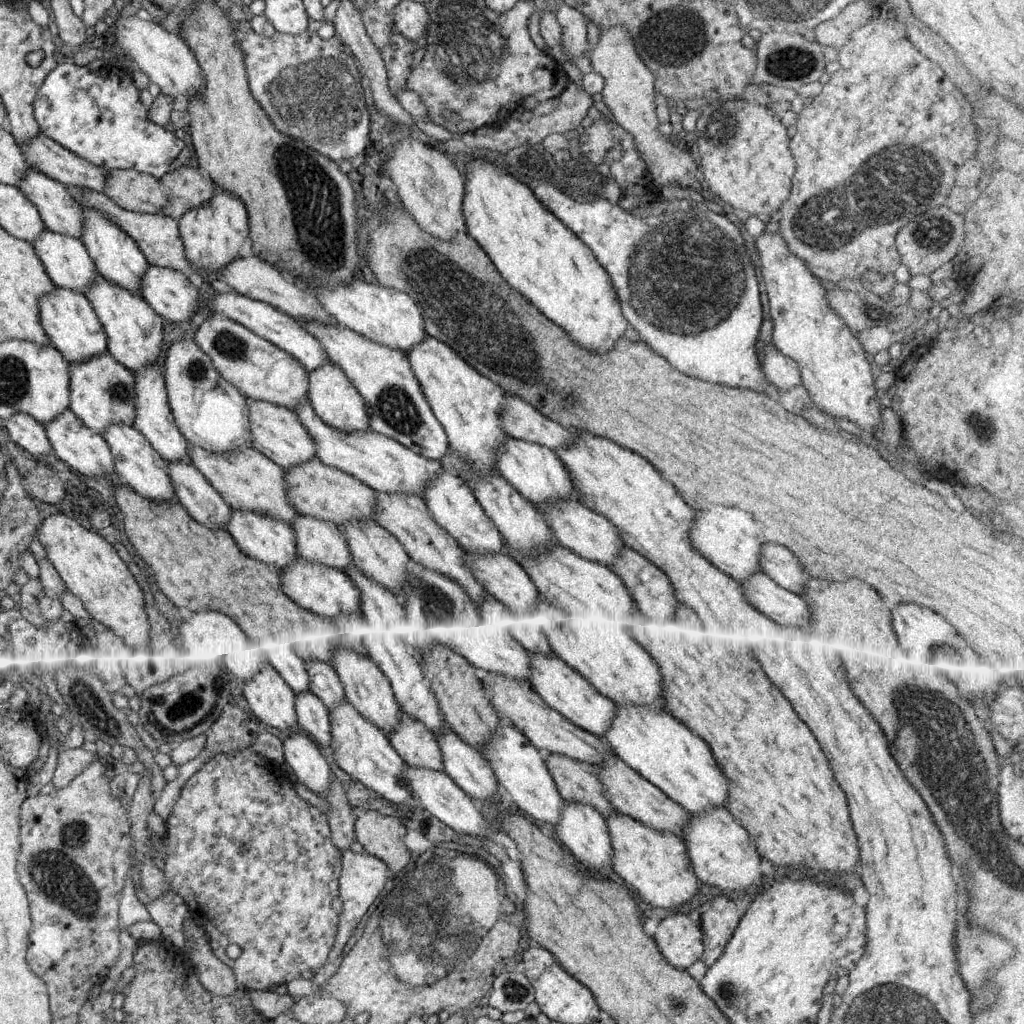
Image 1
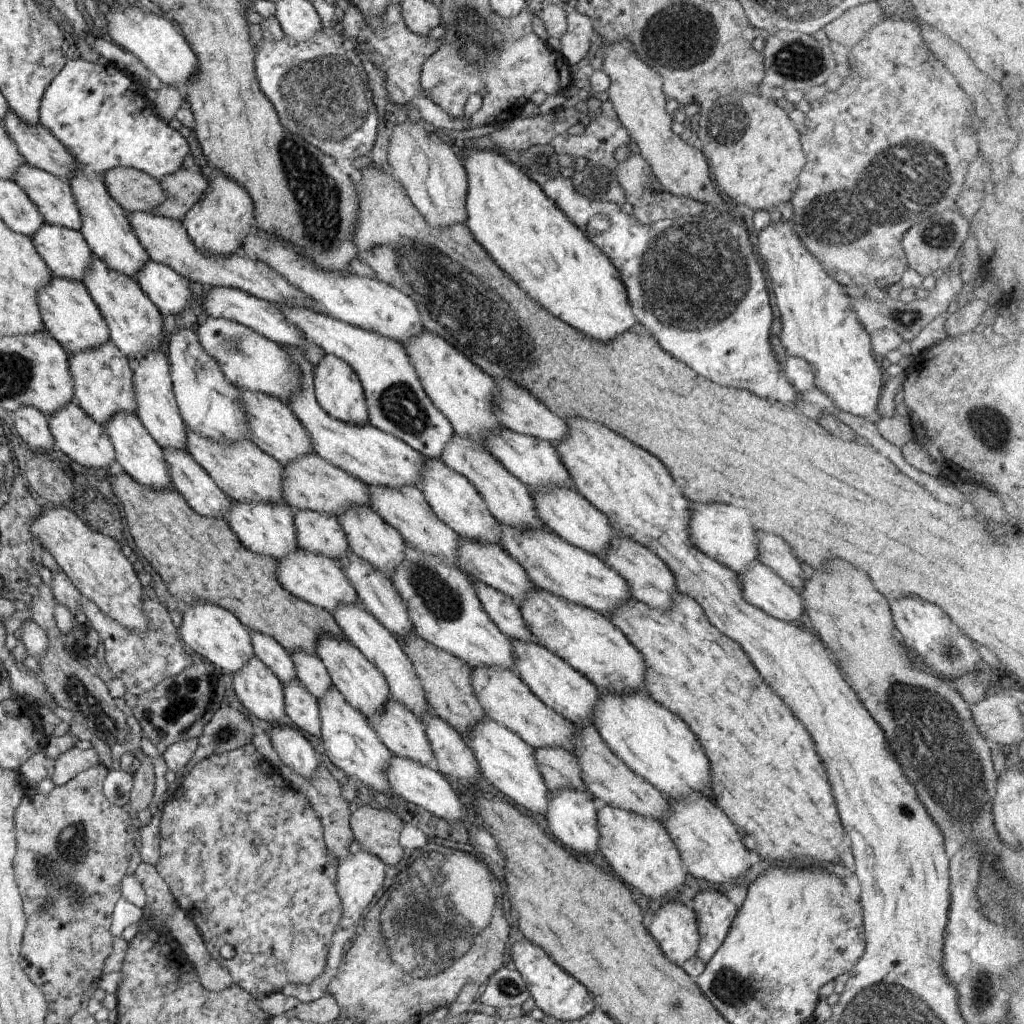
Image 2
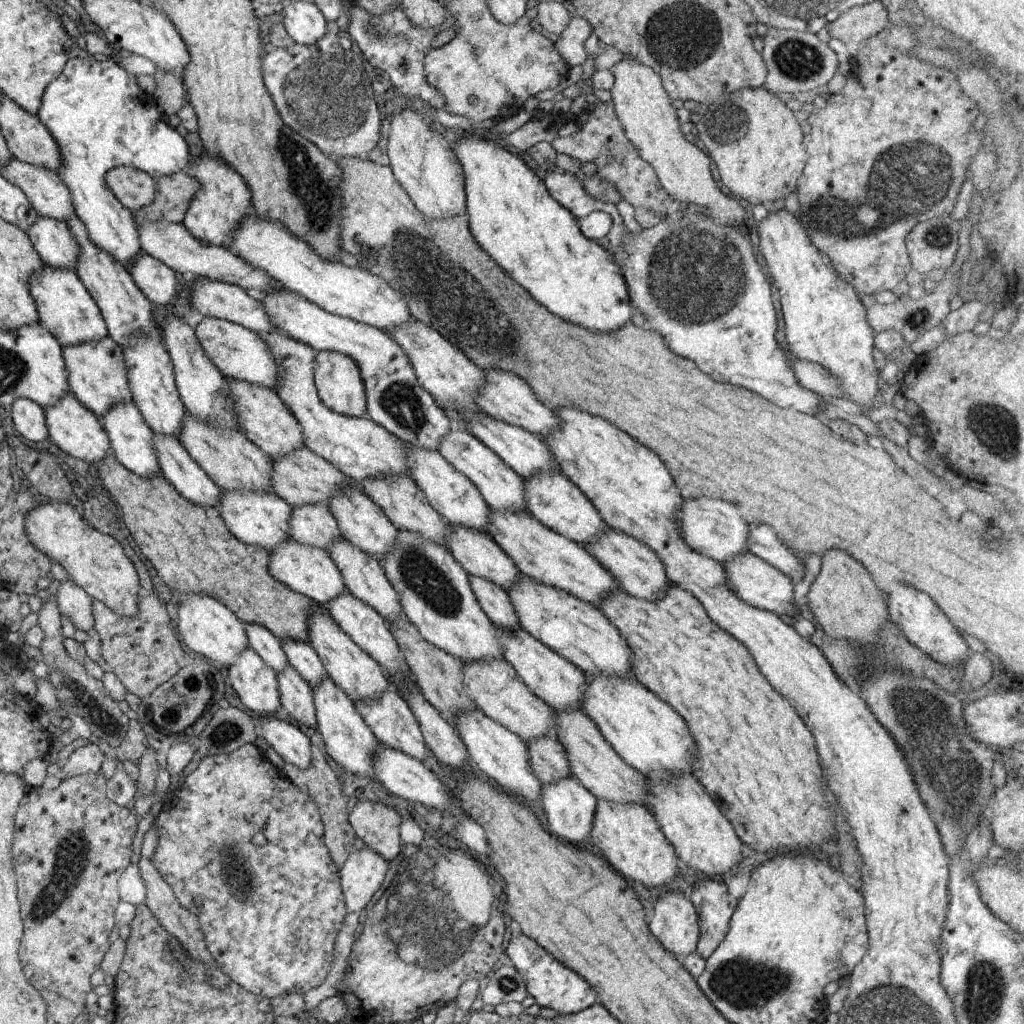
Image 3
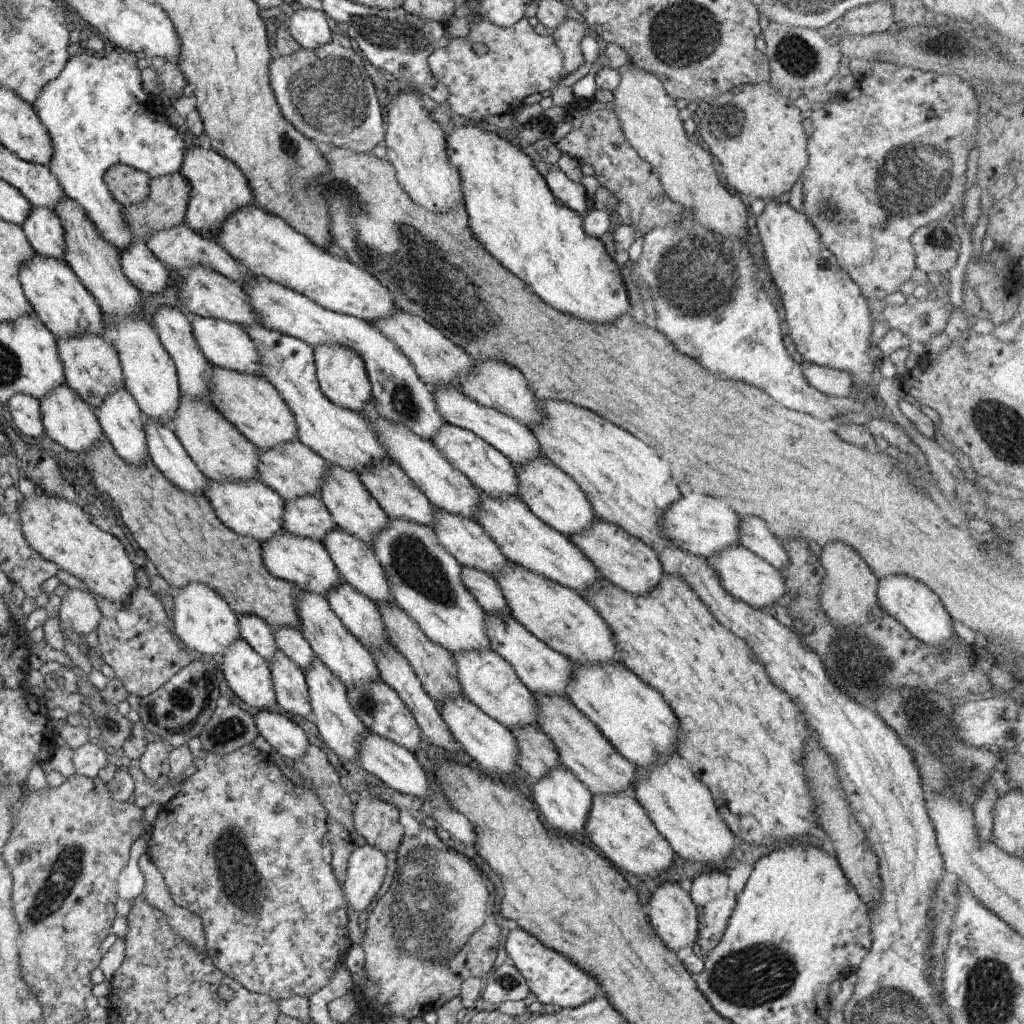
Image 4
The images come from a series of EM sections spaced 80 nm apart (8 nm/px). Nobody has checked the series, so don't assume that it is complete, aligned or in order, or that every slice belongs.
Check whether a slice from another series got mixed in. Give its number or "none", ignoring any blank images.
none

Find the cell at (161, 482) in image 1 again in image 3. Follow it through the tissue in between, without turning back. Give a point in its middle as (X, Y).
(132, 441)

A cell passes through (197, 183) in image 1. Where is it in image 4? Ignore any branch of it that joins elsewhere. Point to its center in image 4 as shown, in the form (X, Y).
(166, 208)

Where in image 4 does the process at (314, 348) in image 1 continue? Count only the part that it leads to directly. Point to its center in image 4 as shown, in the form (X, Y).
(203, 292)

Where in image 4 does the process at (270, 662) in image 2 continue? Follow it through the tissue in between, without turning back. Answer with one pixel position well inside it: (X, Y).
(254, 629)

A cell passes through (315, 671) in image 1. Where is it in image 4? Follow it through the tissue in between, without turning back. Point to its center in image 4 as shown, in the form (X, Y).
(290, 641)

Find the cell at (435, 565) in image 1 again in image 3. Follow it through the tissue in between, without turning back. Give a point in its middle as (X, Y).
(406, 506)

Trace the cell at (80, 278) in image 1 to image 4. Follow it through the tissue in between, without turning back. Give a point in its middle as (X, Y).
(42, 227)

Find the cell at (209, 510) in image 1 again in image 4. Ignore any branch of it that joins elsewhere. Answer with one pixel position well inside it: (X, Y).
(167, 453)

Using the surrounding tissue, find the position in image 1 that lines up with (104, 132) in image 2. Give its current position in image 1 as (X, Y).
(99, 132)

